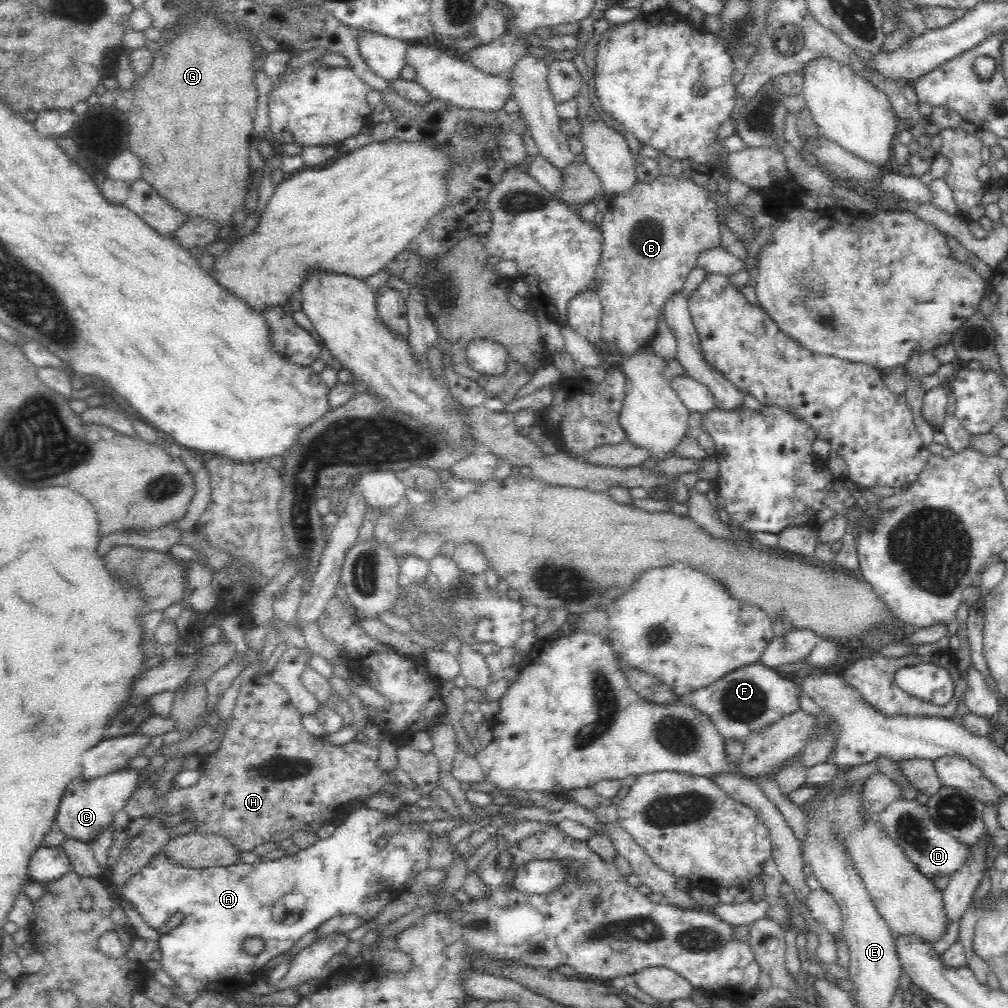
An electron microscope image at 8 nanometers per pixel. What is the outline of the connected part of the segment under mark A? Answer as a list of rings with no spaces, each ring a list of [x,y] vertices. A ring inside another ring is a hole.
[[[359,806],[356,810],[342,822],[340,825],[336,825],[334,834],[330,837],[318,840],[311,846],[308,846],[306,850],[298,851],[297,854],[293,856],[286,856],[280,858],[279,860],[270,860],[270,862],[256,862],[255,864],[232,864],[231,866],[214,866],[212,868],[200,869],[200,868],[185,868],[184,866],[179,866],[174,862],[171,862],[166,856],[162,854],[156,855],[150,864],[146,868],[142,869],[139,874],[132,876],[130,882],[122,888],[121,898],[125,901],[130,901],[134,909],[138,911],[144,922],[148,927],[154,930],[159,930],[166,924],[166,921],[175,912],[182,912],[184,914],[184,921],[180,926],[172,928],[166,933],[161,933],[157,940],[157,948],[161,952],[160,968],[166,972],[170,978],[173,979],[175,983],[176,994],[174,996],[183,1000],[184,1002],[191,1003],[194,1002],[200,995],[204,992],[217,991],[224,996],[229,994],[234,994],[243,987],[250,985],[256,978],[261,977],[264,972],[264,966],[268,960],[271,960],[275,956],[286,952],[291,948],[297,940],[300,940],[302,936],[312,932],[314,928],[320,926],[324,922],[327,922],[330,918],[335,916],[358,916],[363,922],[370,921],[372,918],[376,918],[378,914],[382,913],[382,910],[386,908],[386,905],[394,899],[394,897],[402,892],[407,891],[414,880],[414,878],[428,870],[428,860],[430,860],[430,855],[428,851],[432,848],[431,840],[435,836],[432,832],[424,831],[423,827],[418,823],[418,828],[413,830],[410,823],[400,821],[397,815],[388,815],[386,812],[380,812],[379,810],[372,810],[366,806]],[[384,836],[387,839],[386,846],[378,848],[378,838]],[[246,938],[261,938],[264,940],[264,950],[259,954],[250,955],[243,948],[243,944]]]

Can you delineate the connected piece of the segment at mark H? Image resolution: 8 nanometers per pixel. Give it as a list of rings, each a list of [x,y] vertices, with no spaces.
[[[256,674],[249,681],[243,682],[239,688],[239,695],[235,703],[235,707],[233,708],[231,723],[227,726],[227,731],[223,734],[219,747],[213,753],[208,754],[208,758],[201,762],[201,774],[196,784],[186,788],[168,788],[168,790],[164,790],[164,792],[156,790],[155,787],[142,785],[137,785],[136,788],[132,790],[132,794],[130,794],[130,798],[128,798],[124,808],[119,810],[113,818],[115,833],[113,834],[112,845],[108,850],[108,862],[106,864],[106,868],[111,871],[112,868],[120,862],[121,849],[122,846],[124,846],[124,842],[135,837],[158,813],[166,816],[180,814],[184,817],[182,822],[191,824],[193,827],[192,832],[198,834],[212,833],[214,835],[226,837],[226,839],[228,839],[228,841],[230,841],[237,850],[240,850],[240,852],[250,852],[256,849],[256,846],[270,842],[271,836],[280,831],[288,831],[288,833],[294,834],[298,830],[306,830],[306,832],[309,831],[315,833],[319,828],[322,828],[322,826],[335,822],[336,812],[338,808],[342,808],[342,804],[348,804],[350,801],[364,799],[365,797],[374,795],[378,790],[380,790],[380,788],[386,786],[386,784],[393,784],[396,782],[390,772],[382,770],[377,765],[379,749],[371,747],[369,744],[362,744],[362,742],[359,742],[357,738],[341,745],[332,745],[328,740],[325,740],[324,737],[315,737],[314,735],[308,733],[306,729],[302,727],[300,718],[302,718],[301,712],[298,712],[298,709],[293,705],[293,702],[290,701],[288,693],[286,693],[280,685],[276,685],[276,683],[272,681],[270,674],[264,676]]]

